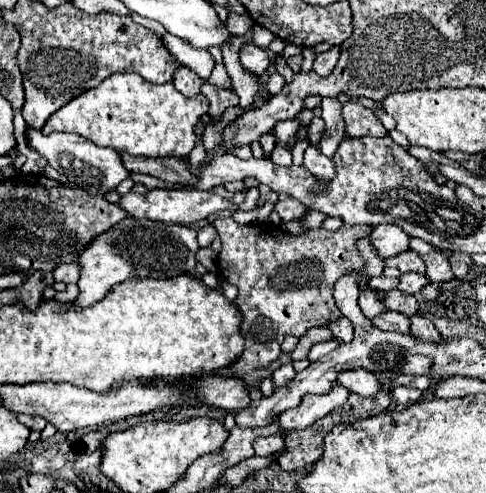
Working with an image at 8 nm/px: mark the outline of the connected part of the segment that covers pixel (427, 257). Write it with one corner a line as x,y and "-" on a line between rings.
430,252
430,254
424,254
422,260
426,262
426,276
430,282
446,282
454,278
450,270
450,262
444,258
444,254

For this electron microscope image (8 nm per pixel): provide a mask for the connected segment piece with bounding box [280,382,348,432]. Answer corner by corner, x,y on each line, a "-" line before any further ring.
334,382
330,394
306,394
302,396
302,402
296,408
282,412
280,426
284,432
294,428
308,428
310,424
324,418
334,408
342,406
346,398
348,398
348,392
344,390
344,386

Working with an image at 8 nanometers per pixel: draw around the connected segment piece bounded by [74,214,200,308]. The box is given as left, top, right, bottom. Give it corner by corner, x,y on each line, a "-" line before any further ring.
130,214
118,222
118,226
112,226
106,230
106,234
100,234
100,238
94,238
82,254
78,254
78,266
82,270
78,278
78,298
74,300
76,306
88,308
96,302
100,302
106,292
124,280
138,280
138,278
174,278
180,274
186,274
196,264
196,230
190,230
186,226
178,224
162,224
162,222
150,222
150,220
138,220
130,218

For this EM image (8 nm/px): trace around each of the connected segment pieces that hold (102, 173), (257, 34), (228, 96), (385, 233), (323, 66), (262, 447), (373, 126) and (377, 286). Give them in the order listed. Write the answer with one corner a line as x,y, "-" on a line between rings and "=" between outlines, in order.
26,126
26,142
32,150
36,150
40,156
44,156
48,160
48,164
62,172
70,182
74,182
76,186
96,194
96,192
108,192
114,190
122,180
126,180
130,176
130,172
122,166
122,160
118,156
116,150
110,148
100,148
94,142
78,136
78,134
50,134
44,136
40,130
30,130
30,126
=
254,24
252,32
254,32
254,36
252,36
252,42
254,42
256,46
264,48
264,50
266,50
266,48
270,46
270,42
274,40
274,34
272,34
270,30
266,30
266,28
262,28
262,26
258,26
258,24
=
208,80
202,84
202,94
204,94
204,96
208,98
208,102
210,102
208,114
210,114
212,118
220,118
226,108
238,104
236,92
232,92
230,88
216,88
216,86
212,86
=
386,224
386,226
374,226
370,236
372,236
374,248
380,252
382,258
396,256
396,254
408,250
410,236
400,226
390,226
390,224
=
332,46
328,52
318,54
316,60
314,60
314,72
320,74
320,76
328,76
336,66
338,56
340,56
340,48
338,46
=
282,434
268,436
268,438
256,438
254,440
256,456
272,456
272,454
276,454
282,448
284,448
284,436
=
348,100
342,106
342,116
346,122
346,134
352,138
362,138
362,136
384,136
388,134
374,110
364,108
360,102
=
376,276
376,278
370,278
368,286
370,286
370,288
374,288
374,290
384,290
384,292
388,292
388,290
394,290
394,288
398,288
398,278

